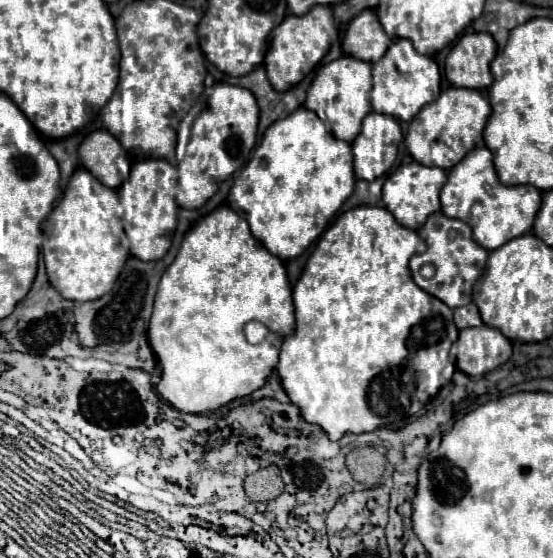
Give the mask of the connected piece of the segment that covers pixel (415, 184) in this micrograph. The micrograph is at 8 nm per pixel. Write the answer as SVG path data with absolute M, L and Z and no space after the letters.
M417 162L399 166L383 184L383 204L385 208L397 218L397 222L409 230L419 230L429 214L437 212L441 208L439 204L439 192L447 180L445 170L437 166L423 166Z

